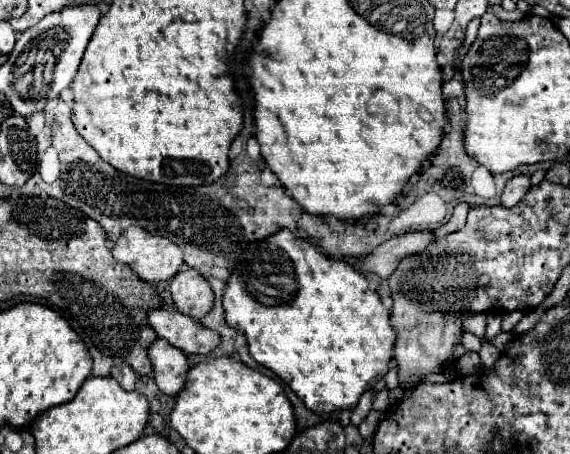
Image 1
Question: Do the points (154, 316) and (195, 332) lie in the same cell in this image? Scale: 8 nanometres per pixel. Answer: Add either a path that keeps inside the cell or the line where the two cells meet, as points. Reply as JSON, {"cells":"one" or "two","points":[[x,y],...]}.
{"cells":"one","points":[[175,322]]}

